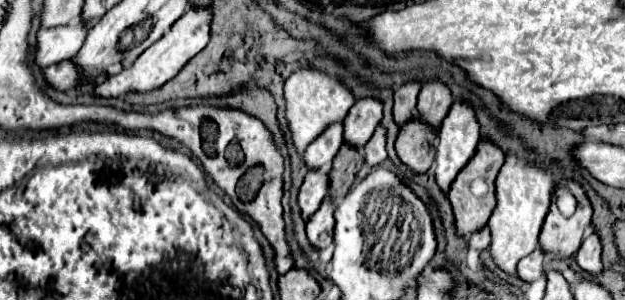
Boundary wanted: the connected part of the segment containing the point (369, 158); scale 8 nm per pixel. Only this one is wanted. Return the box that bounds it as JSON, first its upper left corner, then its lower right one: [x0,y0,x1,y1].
[363,126,387,168]

